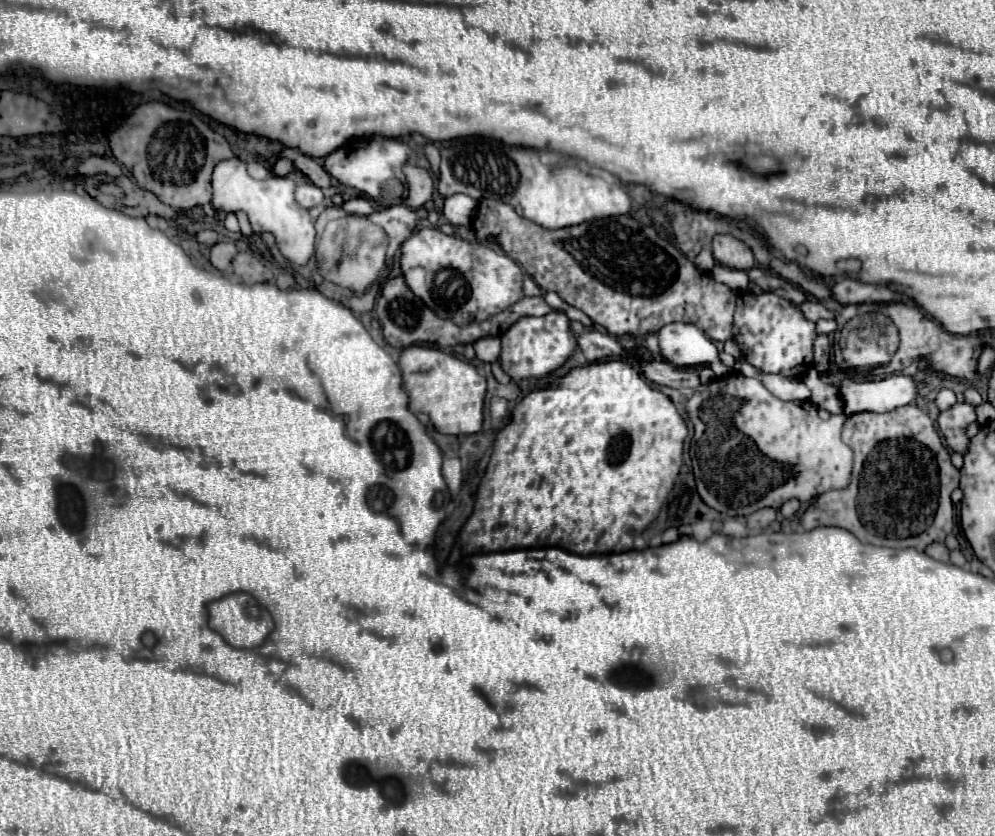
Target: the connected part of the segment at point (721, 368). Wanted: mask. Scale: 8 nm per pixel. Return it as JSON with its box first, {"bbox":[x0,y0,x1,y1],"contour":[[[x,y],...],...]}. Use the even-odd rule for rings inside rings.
{"bbox":[658,322,730,376],"contour":[[[674,322],[658,330],[658,346],[662,356],[674,366],[710,366],[716,376],[730,374],[720,358],[714,342],[694,324]]]}

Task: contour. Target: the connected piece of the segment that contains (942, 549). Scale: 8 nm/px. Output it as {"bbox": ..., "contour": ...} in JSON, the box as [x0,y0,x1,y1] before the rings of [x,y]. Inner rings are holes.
{"bbox":[926,542,950,562],"contour":[[[938,542],[930,544],[930,546],[926,548],[926,554],[928,554],[930,558],[934,558],[934,560],[940,560],[940,562],[948,562],[948,560],[950,560],[950,550],[948,550],[944,544],[938,544]]]}

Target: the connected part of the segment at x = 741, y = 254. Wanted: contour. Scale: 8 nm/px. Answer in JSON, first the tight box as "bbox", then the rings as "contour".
{"bbox":[712,234,754,270],"contour":[[[728,234],[714,236],[712,254],[722,266],[728,266],[728,268],[750,270],[754,266],[752,250],[746,244],[742,244],[740,240],[736,240],[734,236],[728,236]]]}

